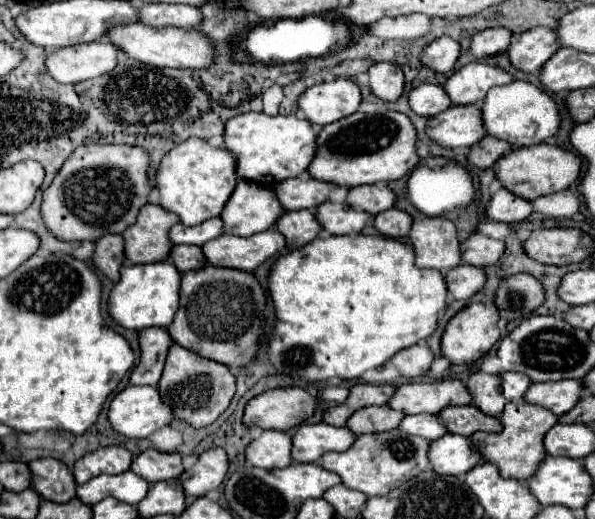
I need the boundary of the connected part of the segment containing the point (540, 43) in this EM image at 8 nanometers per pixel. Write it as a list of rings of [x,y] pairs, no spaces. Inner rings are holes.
[[[531,28],[511,40],[509,62],[521,72],[537,72],[559,48],[557,36],[549,28]]]

